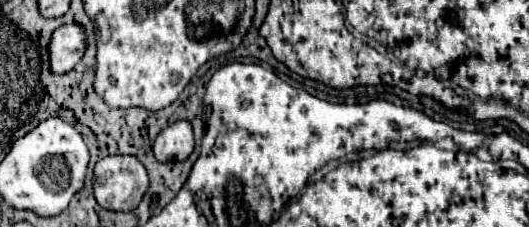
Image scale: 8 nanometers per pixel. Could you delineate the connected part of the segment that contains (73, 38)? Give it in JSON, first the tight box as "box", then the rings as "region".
{"box":[50,23,86,73],"region":[[[68,23],[54,31],[50,49],[52,71],[64,73],[76,67],[76,63],[84,57],[86,51],[86,33],[80,23]]]}

